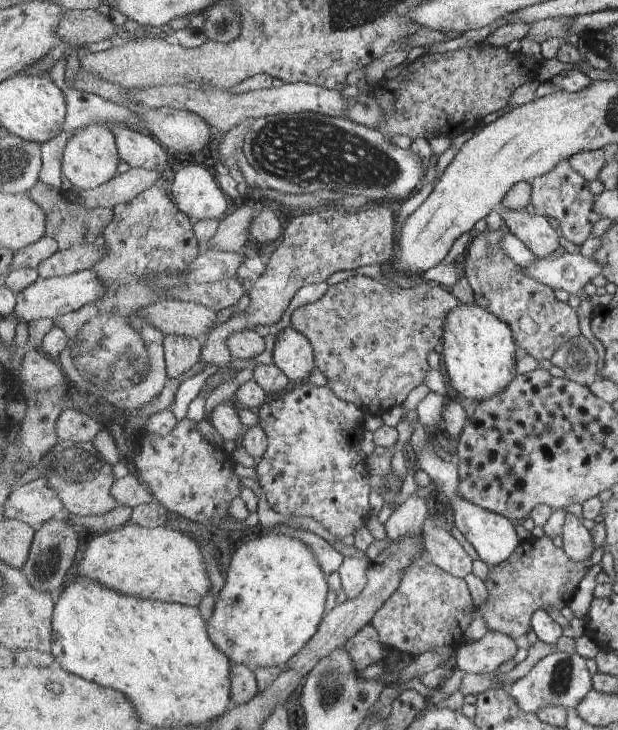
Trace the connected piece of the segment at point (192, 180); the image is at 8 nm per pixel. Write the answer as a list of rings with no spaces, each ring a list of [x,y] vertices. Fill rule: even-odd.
[[[186,166],[174,175],[171,194],[177,208],[193,222],[220,221],[229,208],[227,195],[221,192],[217,175],[203,166]]]

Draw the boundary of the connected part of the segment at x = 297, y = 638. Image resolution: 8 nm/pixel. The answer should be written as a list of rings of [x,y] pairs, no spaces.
[[[264,530],[253,540],[243,543],[232,556],[223,588],[218,592],[214,610],[208,622],[213,644],[223,650],[232,663],[251,670],[280,667],[303,650],[303,646],[317,634],[325,616],[329,586],[321,562],[315,552],[301,540],[272,530]]]

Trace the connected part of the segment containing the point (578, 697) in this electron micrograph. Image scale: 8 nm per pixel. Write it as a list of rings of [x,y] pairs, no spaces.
[[[560,651],[543,658],[529,674],[508,687],[511,698],[515,698],[519,708],[529,714],[536,714],[545,706],[564,706],[576,709],[593,689],[593,677],[587,668],[586,658],[579,653],[569,654]]]

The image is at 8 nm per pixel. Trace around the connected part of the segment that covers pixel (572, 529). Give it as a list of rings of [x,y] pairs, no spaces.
[[[567,514],[562,540],[565,552],[576,562],[587,560],[595,552],[593,531],[587,530],[575,514]]]

